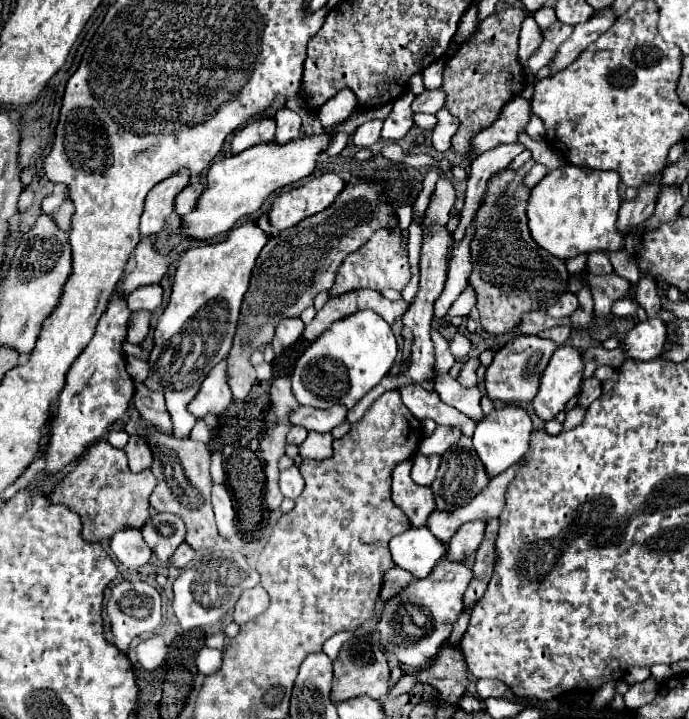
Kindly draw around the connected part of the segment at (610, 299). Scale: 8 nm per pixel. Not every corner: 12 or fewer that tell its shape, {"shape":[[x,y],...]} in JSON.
{"shape":[[616,273],[592,275],[588,285],[596,317],[610,317],[630,283]]}

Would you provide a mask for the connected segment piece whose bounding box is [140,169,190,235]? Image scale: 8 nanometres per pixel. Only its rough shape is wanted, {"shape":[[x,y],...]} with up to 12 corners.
{"shape":[[178,169],[146,195],[142,235],[154,235],[174,211],[176,195],[190,183]]}

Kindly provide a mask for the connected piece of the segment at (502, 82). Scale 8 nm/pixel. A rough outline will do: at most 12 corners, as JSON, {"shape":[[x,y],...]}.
{"shape":[[520,7],[492,13],[446,61],[452,149],[498,119],[526,87]]}

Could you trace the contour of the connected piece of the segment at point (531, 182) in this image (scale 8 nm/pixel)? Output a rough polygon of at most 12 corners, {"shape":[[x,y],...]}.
{"shape":[[536,165],[526,173],[524,187],[532,189],[546,173],[544,165]]}

